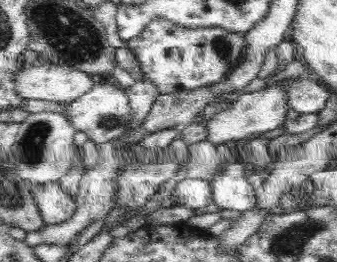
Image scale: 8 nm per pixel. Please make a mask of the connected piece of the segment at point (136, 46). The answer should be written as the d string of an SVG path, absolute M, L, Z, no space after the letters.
M162 18L151 20L138 36L127 41L128 48L140 63L145 78L151 80L160 95L190 92L200 86L220 82L232 66L240 64L246 39L220 27L186 29Z

